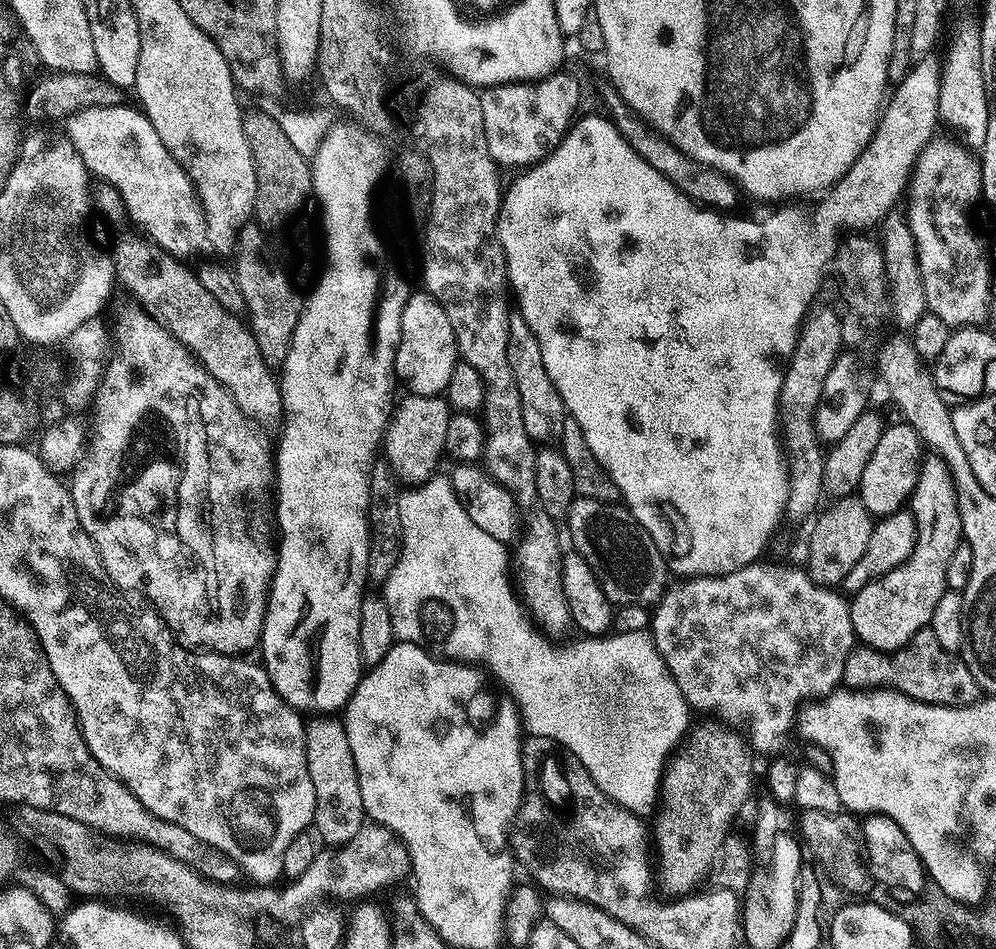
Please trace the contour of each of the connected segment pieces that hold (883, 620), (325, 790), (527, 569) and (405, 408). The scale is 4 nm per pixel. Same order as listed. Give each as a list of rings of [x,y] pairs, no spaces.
[[[929,455],[921,463],[920,477],[910,497],[910,511],[916,519],[916,545],[910,558],[904,560],[902,566],[890,570],[890,574],[867,584],[850,600],[852,625],[856,631],[857,641],[861,645],[877,648],[879,652],[897,652],[910,642],[910,638],[914,638],[914,634],[918,634],[918,630],[929,627],[934,614],[934,606],[938,606],[938,598],[942,598],[942,594],[948,588],[946,566],[950,566],[950,558],[954,555],[954,550],[958,550],[964,531],[962,518],[958,514],[952,475],[949,474],[948,467],[939,456]]]
[[[322,718],[305,729],[304,744],[307,770],[315,792],[315,818],[312,826],[319,841],[330,848],[341,848],[364,828],[366,813],[358,786],[353,755],[343,725],[332,718]]]
[[[536,510],[536,513],[528,520],[528,534],[516,556],[514,554],[515,571],[516,568],[520,571],[518,592],[522,597],[522,603],[530,613],[531,619],[541,629],[552,634],[557,634],[556,632],[562,631],[570,624],[568,603],[562,590],[562,574],[560,573],[562,548],[559,548],[560,540],[556,537],[556,524],[557,521],[545,514],[543,510]]]
[[[408,394],[405,397],[401,404],[399,401],[398,407],[388,421],[382,441],[382,452],[388,455],[387,463],[401,481],[423,482],[437,471],[436,463],[439,462],[440,456],[445,455],[446,426],[450,426],[452,412],[443,395],[413,396]]]

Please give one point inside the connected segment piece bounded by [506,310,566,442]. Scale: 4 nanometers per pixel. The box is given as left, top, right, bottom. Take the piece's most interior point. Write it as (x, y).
(543, 412)

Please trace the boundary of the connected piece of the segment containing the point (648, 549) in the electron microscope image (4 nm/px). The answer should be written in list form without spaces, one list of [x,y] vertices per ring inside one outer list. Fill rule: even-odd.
[[[576,496],[566,517],[571,547],[590,566],[609,604],[642,604],[652,606],[664,595],[670,583],[668,564],[654,538],[639,524],[627,507],[607,504],[594,498]]]

